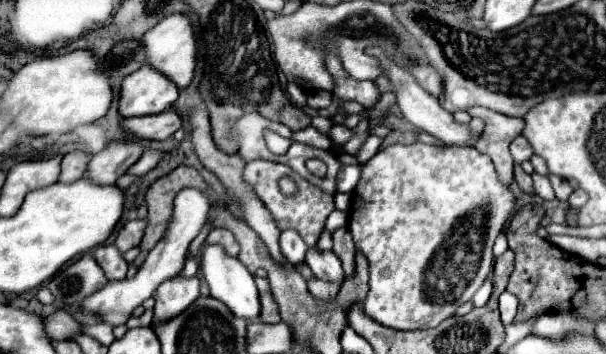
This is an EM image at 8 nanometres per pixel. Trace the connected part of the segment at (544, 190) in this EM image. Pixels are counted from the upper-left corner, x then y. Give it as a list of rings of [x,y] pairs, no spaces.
[[[534,172],[532,180],[534,180],[534,190],[542,200],[554,200],[554,190],[552,190],[552,184],[546,176],[540,176]]]

